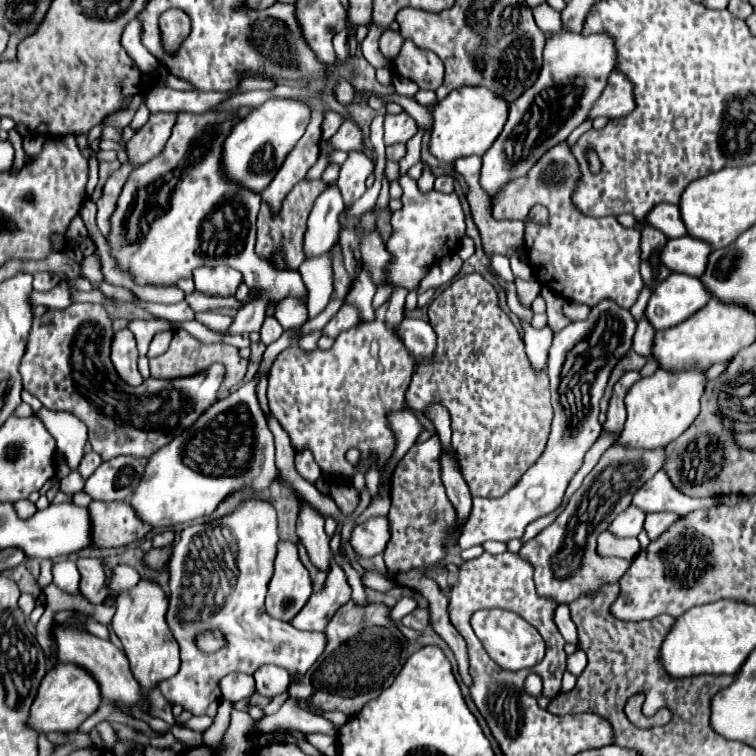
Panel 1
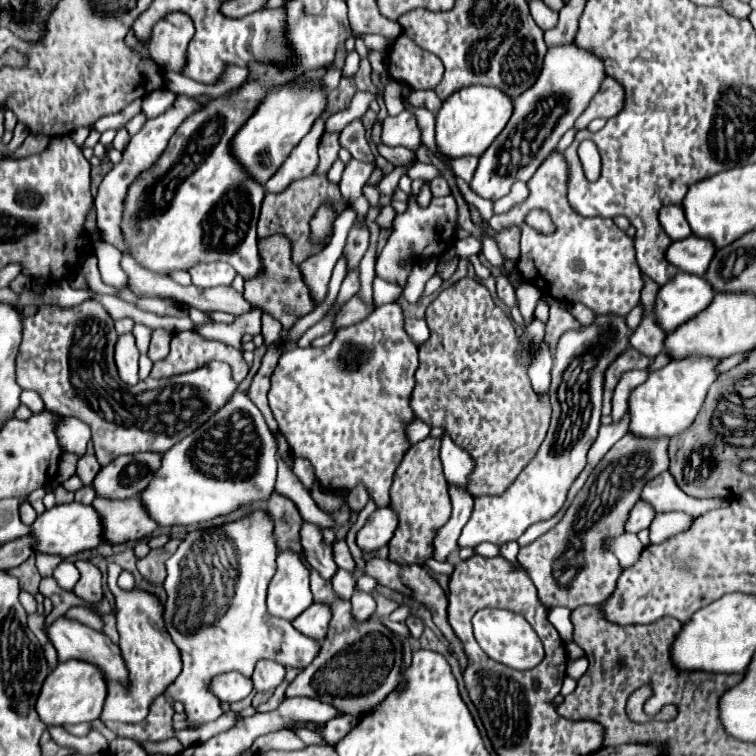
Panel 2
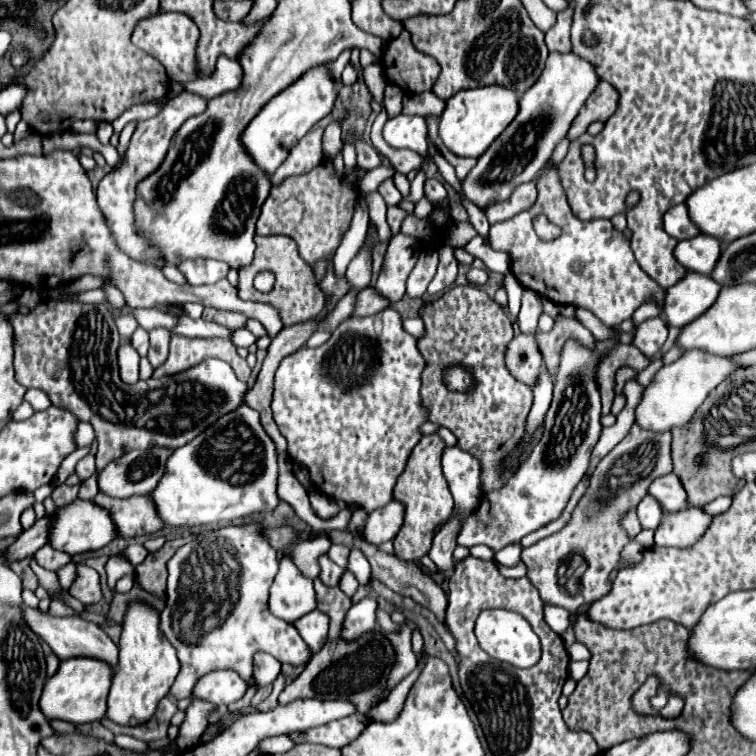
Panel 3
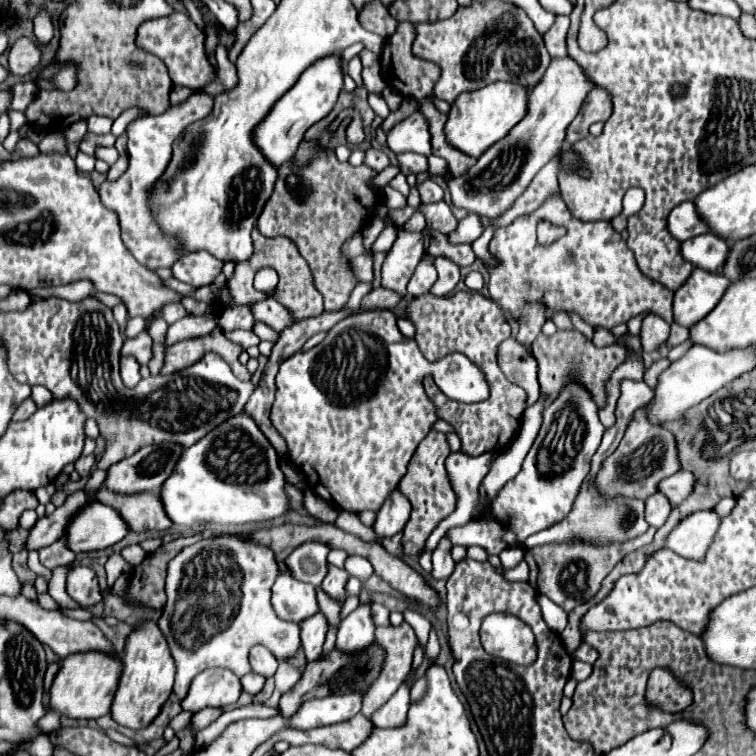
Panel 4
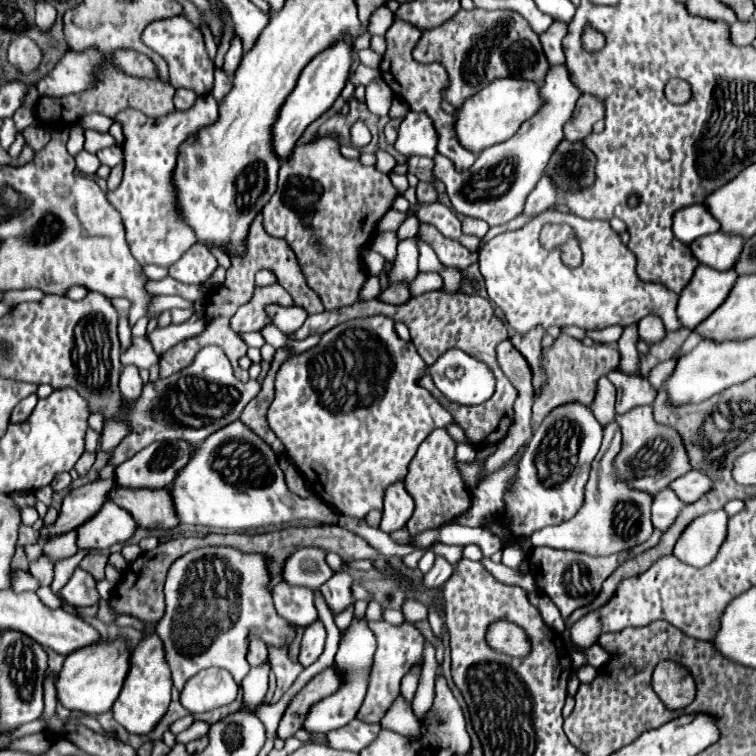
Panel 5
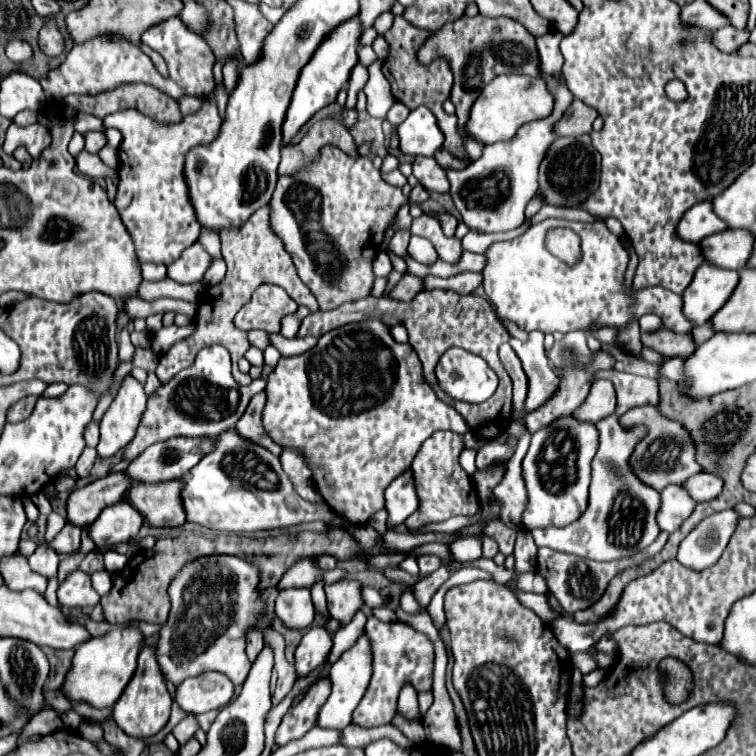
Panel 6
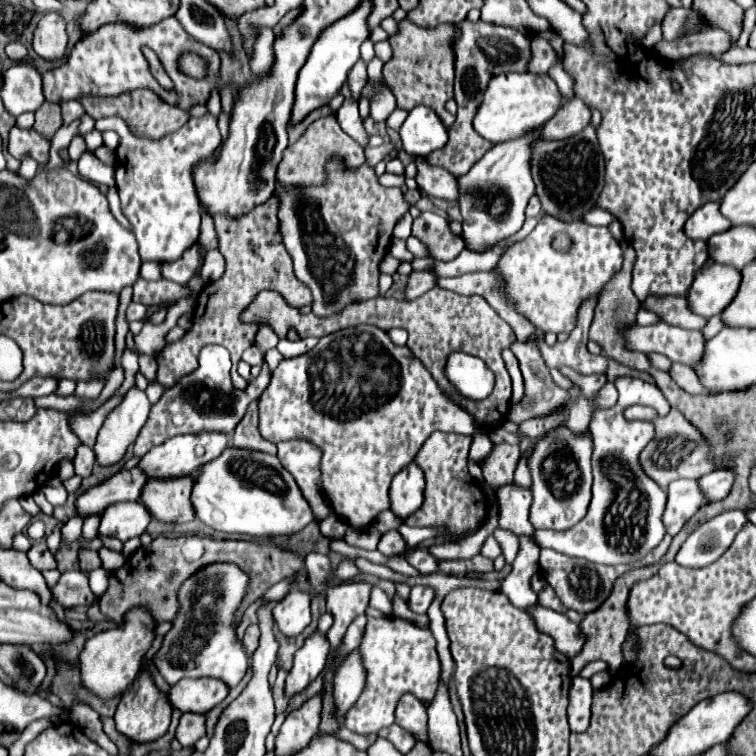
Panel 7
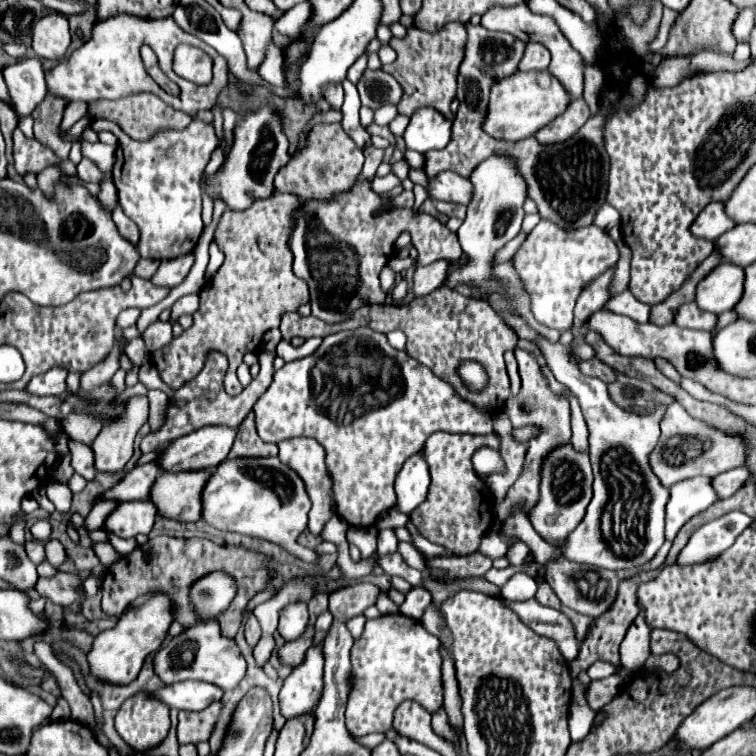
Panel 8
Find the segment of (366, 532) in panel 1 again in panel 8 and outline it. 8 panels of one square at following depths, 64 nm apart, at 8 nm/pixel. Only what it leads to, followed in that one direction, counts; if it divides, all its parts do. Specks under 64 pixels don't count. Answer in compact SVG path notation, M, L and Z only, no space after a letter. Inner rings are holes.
M418 452L402 466L400 474L396 476L396 484L394 484L396 508L404 514L410 514L412 510L416 510L426 498L428 484L430 484L428 466L424 464L422 452Z

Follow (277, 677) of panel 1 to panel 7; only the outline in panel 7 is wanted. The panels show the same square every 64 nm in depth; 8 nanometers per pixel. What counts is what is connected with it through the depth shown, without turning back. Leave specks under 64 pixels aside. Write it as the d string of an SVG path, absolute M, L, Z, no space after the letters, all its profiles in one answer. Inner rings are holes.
M250 626L250 628L246 630L246 634L244 634L244 648L246 648L246 654L252 656L252 654L256 652L258 644L260 644L260 628L258 628L258 626Z

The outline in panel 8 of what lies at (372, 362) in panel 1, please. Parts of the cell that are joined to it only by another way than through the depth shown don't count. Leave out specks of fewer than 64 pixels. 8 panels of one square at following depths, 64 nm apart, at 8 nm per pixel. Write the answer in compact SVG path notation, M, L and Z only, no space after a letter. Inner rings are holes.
M358 328L350 332L338 332L332 336L326 336L320 344L320 348L306 358L286 362L280 370L276 370L272 384L268 390L260 396L260 400L254 404L256 414L256 430L258 436L264 442L278 444L286 438L306 436L314 438L318 444L326 450L326 466L328 476L332 480L332 494L336 502L336 512L352 526L372 526L378 514L384 510L390 510L396 504L394 496L394 478L400 472L402 464L418 454L426 442L426 438L436 432L456 432L456 434L490 434L492 430L492 416L480 412L472 404L460 400L452 386L448 386L444 380L436 378L432 372L428 372L426 366L422 366L418 360L408 356L408 352L396 350L388 344L386 334L374 332L372 328ZM356 340L356 352L354 358L346 358L342 366L336 364L336 370L328 368L326 356L340 344ZM324 414L352 414L346 422L336 420L332 416Z

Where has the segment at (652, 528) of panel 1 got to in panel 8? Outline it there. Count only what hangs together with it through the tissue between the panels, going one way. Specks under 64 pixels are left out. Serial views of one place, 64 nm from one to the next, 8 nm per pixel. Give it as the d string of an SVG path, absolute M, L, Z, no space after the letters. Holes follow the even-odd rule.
M728 512L704 526L700 526L682 548L678 556L680 566L704 564L712 558L718 558L734 540L752 524L752 518L744 512Z

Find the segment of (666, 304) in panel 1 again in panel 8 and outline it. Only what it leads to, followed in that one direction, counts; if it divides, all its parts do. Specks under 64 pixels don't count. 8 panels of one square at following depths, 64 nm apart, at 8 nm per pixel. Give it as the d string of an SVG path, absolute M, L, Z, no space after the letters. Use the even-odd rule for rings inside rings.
M718 264L700 284L696 286L696 304L704 312L722 314L732 310L742 296L744 270L736 264Z

